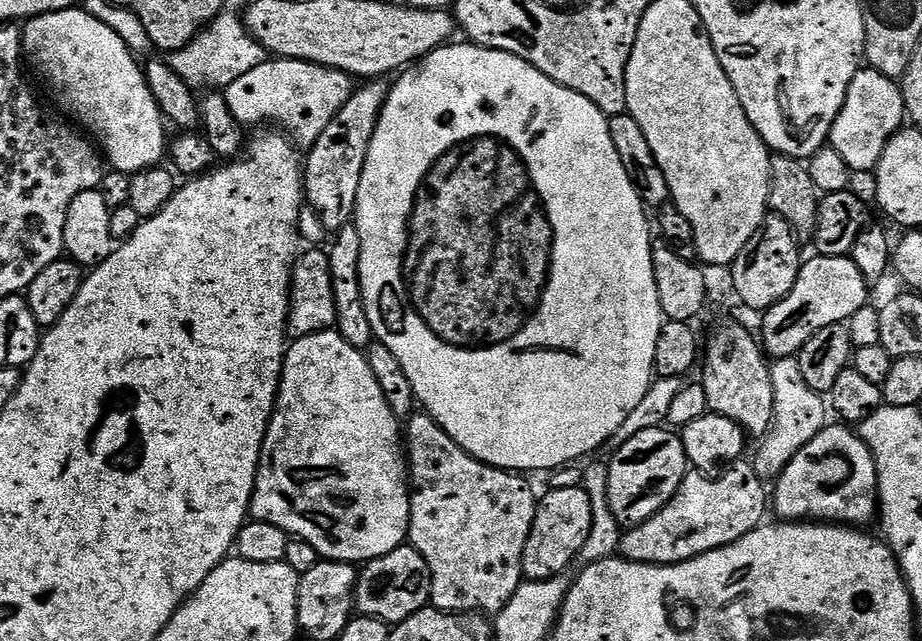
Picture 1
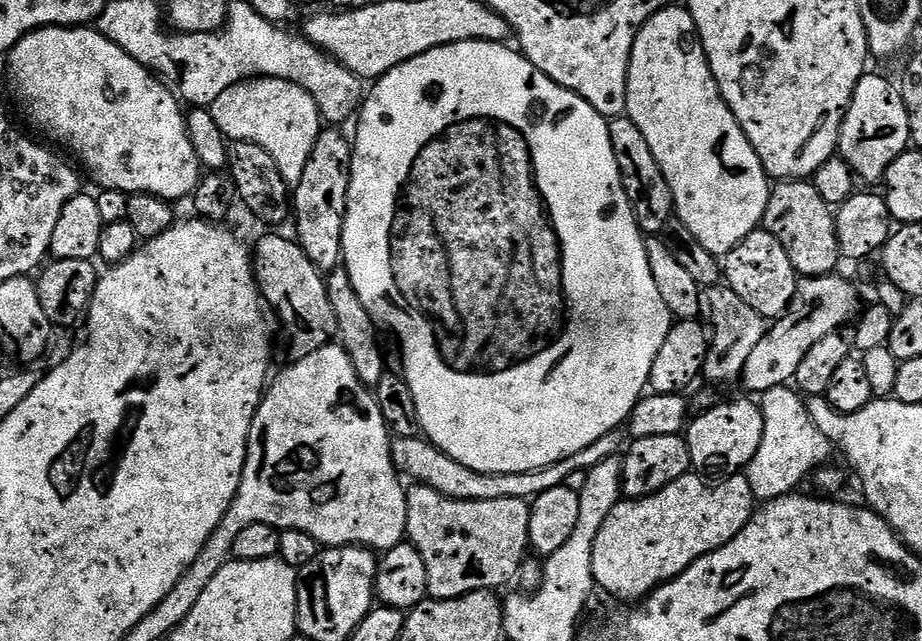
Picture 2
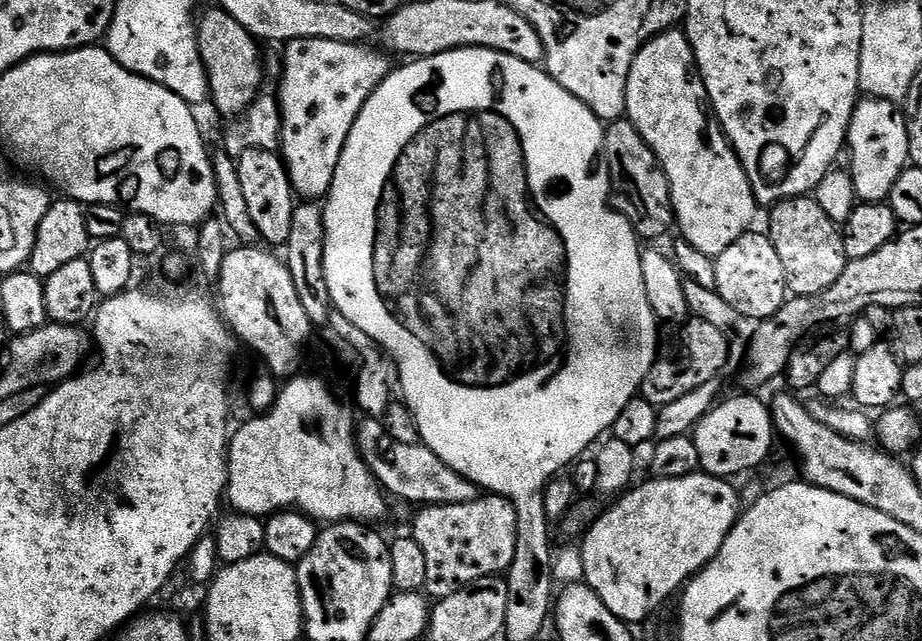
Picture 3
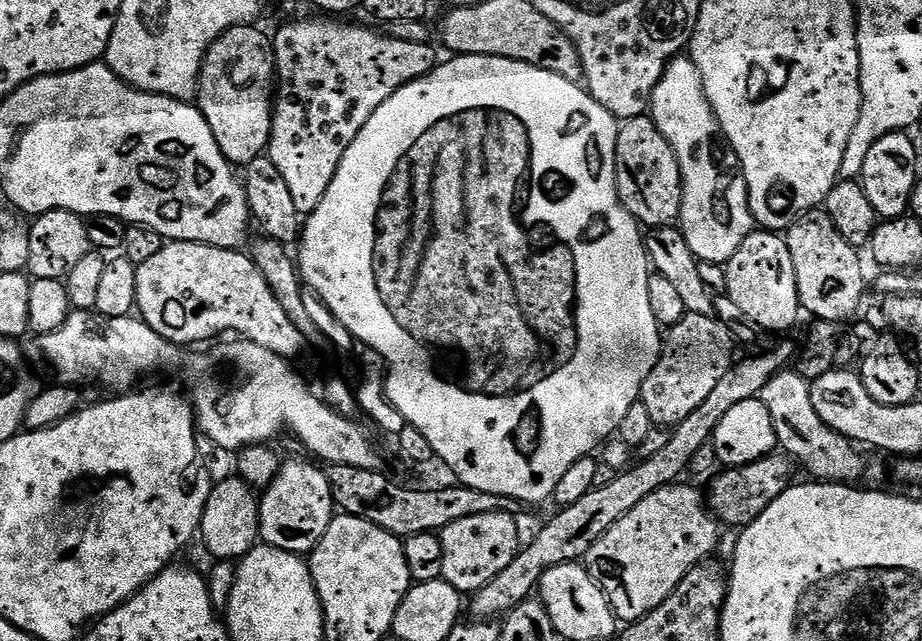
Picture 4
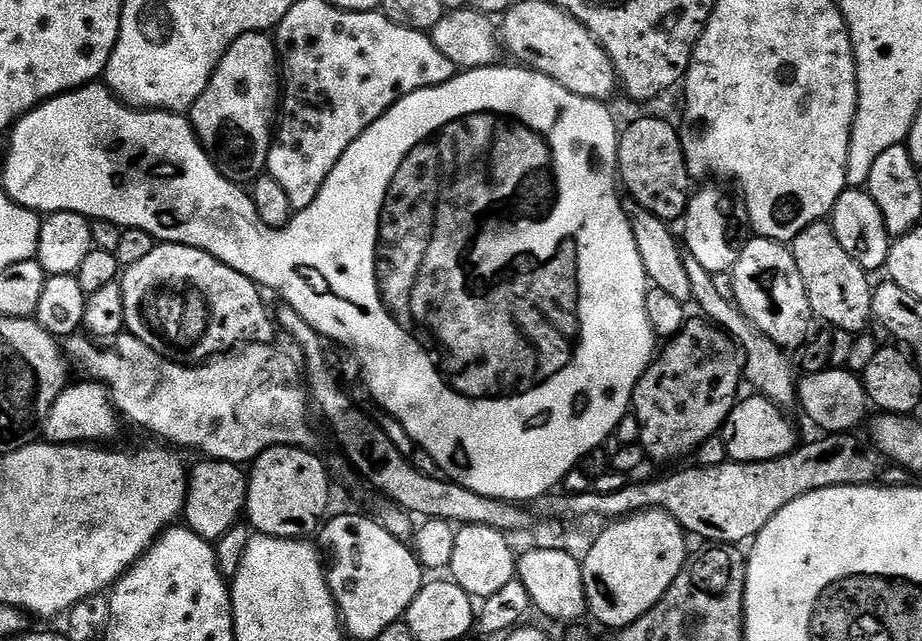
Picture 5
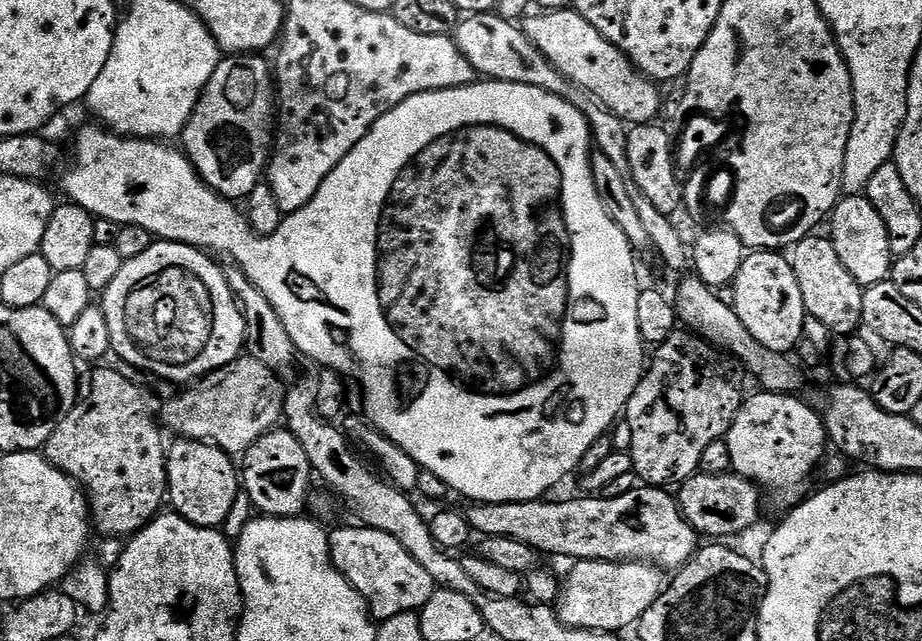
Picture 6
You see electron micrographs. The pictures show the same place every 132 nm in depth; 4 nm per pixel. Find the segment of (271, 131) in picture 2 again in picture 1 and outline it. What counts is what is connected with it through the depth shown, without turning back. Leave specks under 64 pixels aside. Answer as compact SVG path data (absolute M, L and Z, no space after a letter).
M268 58L265 59L264 63L254 66L254 70L242 74L242 78L238 78L238 82L230 82L230 86L223 89L222 95L226 98L226 106L229 107L230 114L240 125L278 126L274 124L281 124L285 128L283 131L297 145L311 146L320 137L322 130L326 130L326 126L330 126L330 122L334 122L338 110L342 110L342 106L346 106L353 91L354 80L347 72L323 68L320 64L311 64L305 60Z

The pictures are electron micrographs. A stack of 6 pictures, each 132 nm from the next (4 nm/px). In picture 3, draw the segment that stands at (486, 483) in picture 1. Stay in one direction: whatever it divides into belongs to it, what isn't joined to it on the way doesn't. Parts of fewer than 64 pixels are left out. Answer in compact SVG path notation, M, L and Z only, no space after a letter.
M484 494L474 502L434 504L421 507L417 512L420 513L412 524L410 536L426 554L429 597L448 596L460 588L467 588L475 580L499 577L507 573L514 562L518 523L514 506L503 496Z

